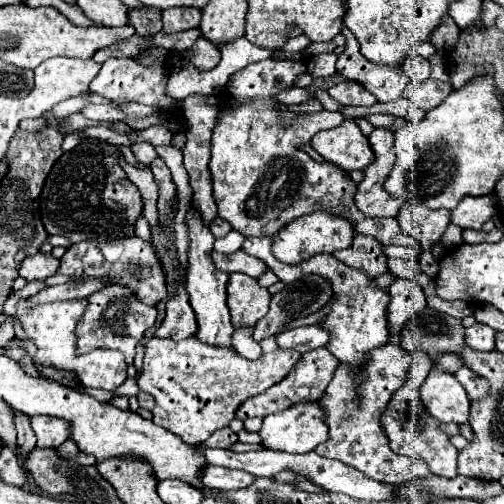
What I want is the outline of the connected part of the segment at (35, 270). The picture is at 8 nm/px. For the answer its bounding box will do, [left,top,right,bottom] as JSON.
[19,253,59,281]

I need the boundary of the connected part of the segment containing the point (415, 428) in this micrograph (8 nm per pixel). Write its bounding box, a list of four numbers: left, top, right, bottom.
[381,349,459,478]

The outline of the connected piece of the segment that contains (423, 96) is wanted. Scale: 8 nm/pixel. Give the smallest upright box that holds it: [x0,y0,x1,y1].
[403,79,451,111]

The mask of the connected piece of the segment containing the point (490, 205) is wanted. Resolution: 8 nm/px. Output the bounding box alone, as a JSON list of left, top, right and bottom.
[451,195,497,229]

